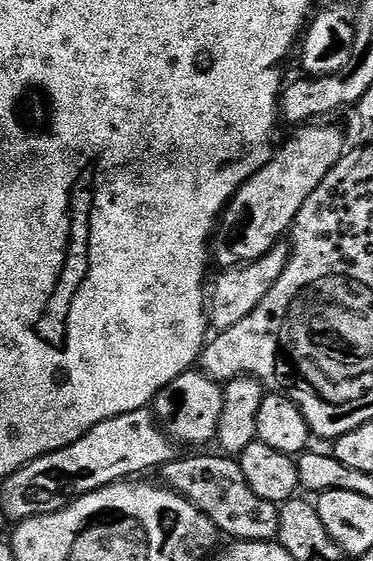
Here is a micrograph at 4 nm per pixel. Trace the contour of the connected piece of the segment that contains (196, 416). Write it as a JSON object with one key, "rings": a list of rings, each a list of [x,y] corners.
{"rings":[[[192,370],[173,378],[169,386],[157,393],[153,401],[153,415],[159,427],[176,445],[207,444],[218,437],[222,405],[223,384],[202,370]]]}

